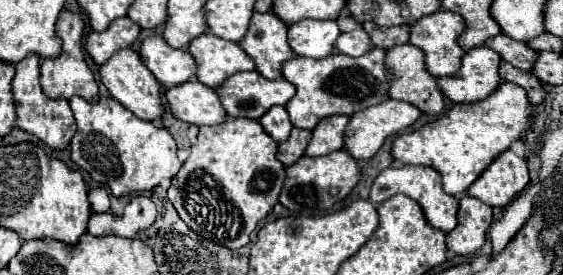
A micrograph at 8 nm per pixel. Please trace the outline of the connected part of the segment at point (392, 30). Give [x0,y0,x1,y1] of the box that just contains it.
[362,21,408,49]

